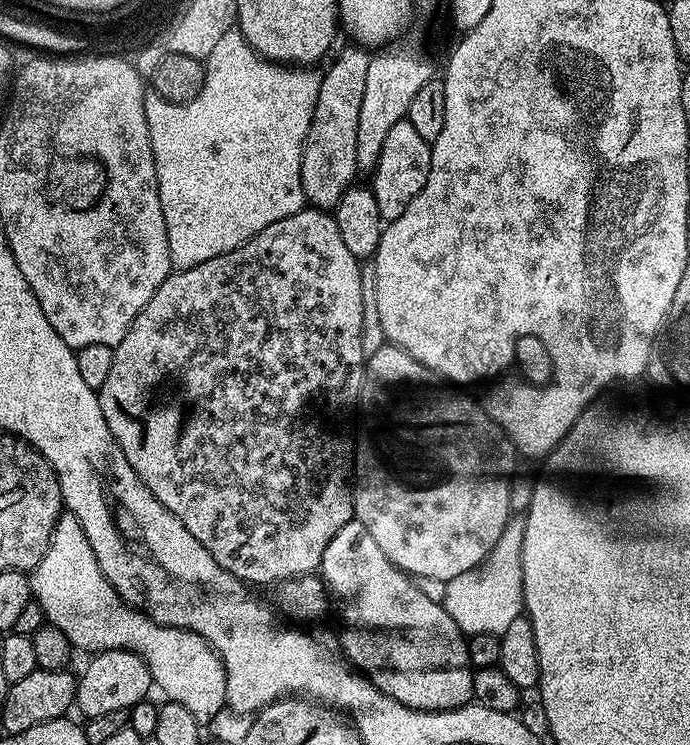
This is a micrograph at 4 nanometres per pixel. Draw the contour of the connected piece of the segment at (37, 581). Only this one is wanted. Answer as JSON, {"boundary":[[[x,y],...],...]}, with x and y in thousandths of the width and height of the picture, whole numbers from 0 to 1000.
{"boundary":[[[94,685],[87,689],[78,706],[78,717],[72,717],[72,733],[67,733],[67,744],[61,744],[61,754],[55,754],[55,760],[43,770],[43,777],[48,807],[61,813],[65,834],[90,846],[90,851],[96,851],[96,856],[104,863],[106,871],[116,874],[117,870],[119,874],[128,875],[126,878],[154,872],[188,872],[212,889],[222,919],[228,925],[233,923],[243,940],[270,948],[270,953],[275,953],[284,966],[300,969],[310,965],[319,954],[326,954],[328,905],[319,879],[287,851],[262,843],[235,840],[201,816],[193,816],[168,796],[154,770],[148,770],[148,760],[142,760],[142,749],[136,749],[136,738],[130,738],[130,728],[125,728],[125,711],[119,711],[106,687]]]}

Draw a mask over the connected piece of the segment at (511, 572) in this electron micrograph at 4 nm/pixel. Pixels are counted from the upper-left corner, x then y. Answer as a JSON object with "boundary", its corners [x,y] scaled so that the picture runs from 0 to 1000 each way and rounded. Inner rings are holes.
{"boundary":[[[748,690],[741,694],[716,728],[716,738],[687,765],[652,776],[646,784],[643,817],[652,830],[667,842],[674,855],[687,851],[728,852],[759,821],[759,799],[757,797],[757,722],[759,721],[759,694]]]}

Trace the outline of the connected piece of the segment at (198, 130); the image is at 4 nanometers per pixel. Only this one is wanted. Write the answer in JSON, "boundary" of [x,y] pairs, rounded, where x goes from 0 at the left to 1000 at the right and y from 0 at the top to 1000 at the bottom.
{"boundary":[[[338,40],[322,46],[316,62],[304,67],[296,89],[296,114],[281,132],[268,140],[241,137],[225,121],[209,125],[209,146],[212,148],[212,169],[217,174],[217,196],[223,207],[223,223],[229,239],[229,260],[235,271],[235,287],[241,293],[241,319],[246,330],[246,346],[251,361],[259,362],[287,357],[293,352],[304,352],[304,346],[316,346],[316,341],[328,341],[345,330],[351,330],[368,314],[386,309],[386,303],[397,303],[397,298],[409,298],[409,293],[420,293],[420,287],[432,287],[443,277],[438,255],[438,207],[441,193],[446,189],[446,176],[455,158],[455,142],[461,137],[465,98],[452,89],[423,89],[396,86],[375,75],[357,56],[357,51]]]}

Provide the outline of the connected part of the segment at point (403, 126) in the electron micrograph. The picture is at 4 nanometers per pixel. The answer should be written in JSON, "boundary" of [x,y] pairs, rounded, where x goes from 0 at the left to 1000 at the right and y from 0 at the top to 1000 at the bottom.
{"boundary":[[[591,160],[568,170],[554,195],[554,207],[545,224],[536,232],[536,251],[542,267],[548,271],[548,287],[554,287],[558,298],[583,293],[583,286],[606,260],[612,260],[612,250],[617,250],[617,239],[623,239],[623,212],[626,196],[622,188],[610,185],[606,174],[594,169]]]}

